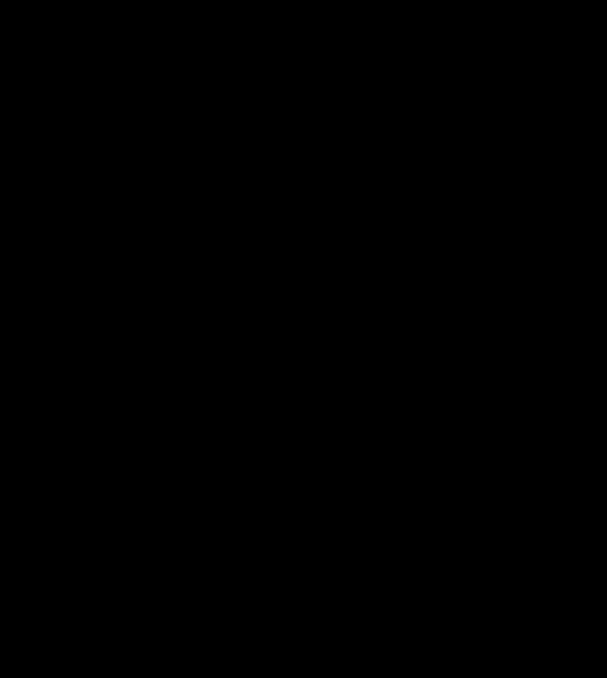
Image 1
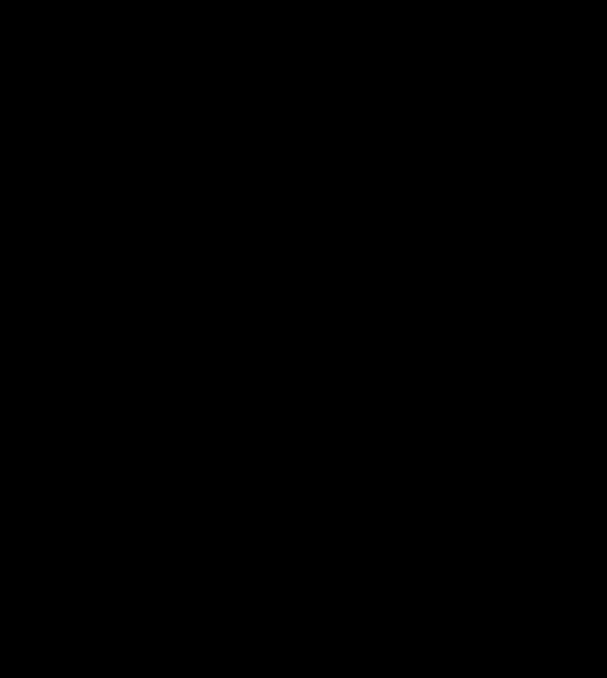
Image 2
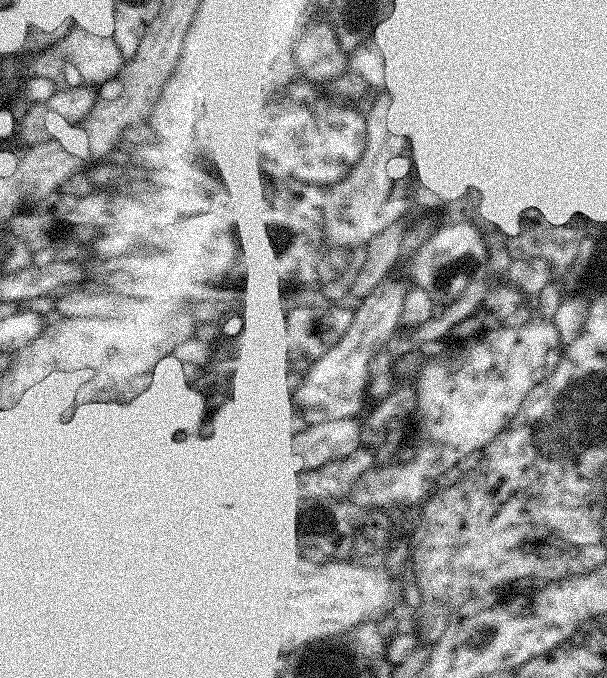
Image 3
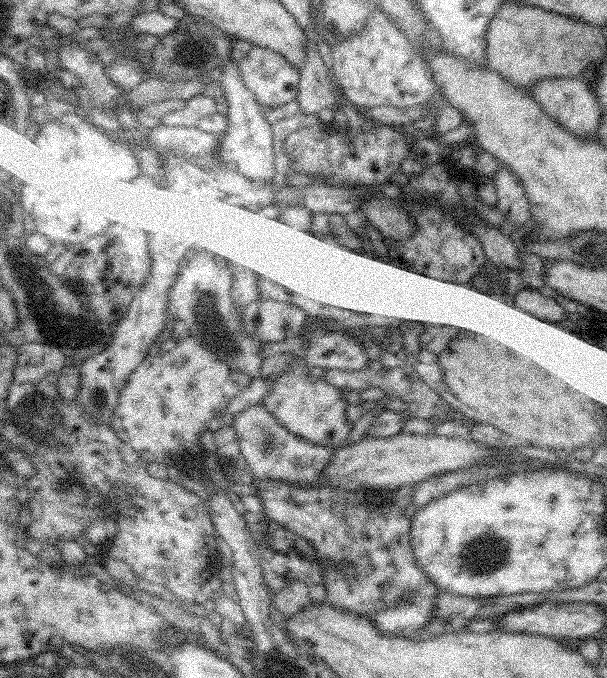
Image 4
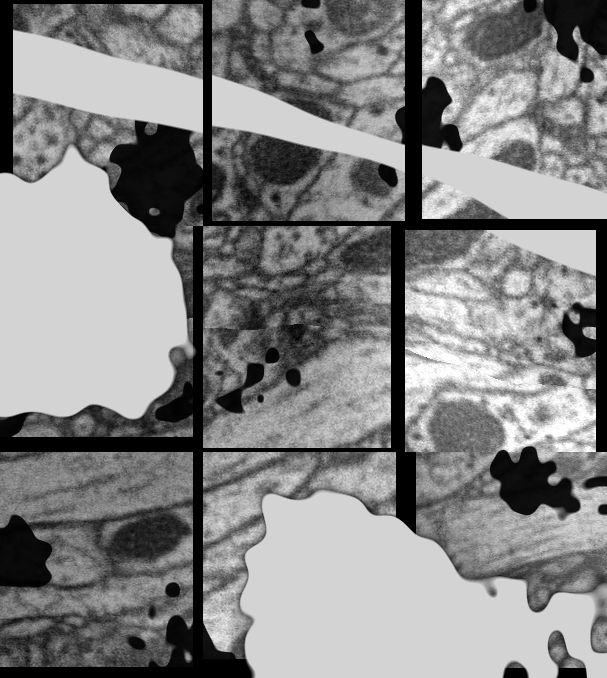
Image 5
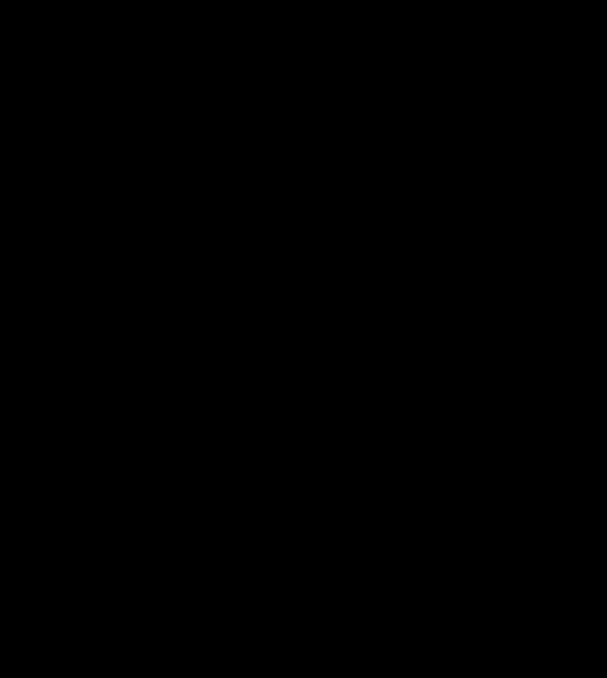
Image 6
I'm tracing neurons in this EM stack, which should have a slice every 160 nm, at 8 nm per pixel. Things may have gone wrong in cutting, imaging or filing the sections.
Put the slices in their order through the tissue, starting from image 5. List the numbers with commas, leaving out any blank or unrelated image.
5, 3, 4

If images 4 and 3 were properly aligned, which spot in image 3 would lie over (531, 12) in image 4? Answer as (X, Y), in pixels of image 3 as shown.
(80, 42)

